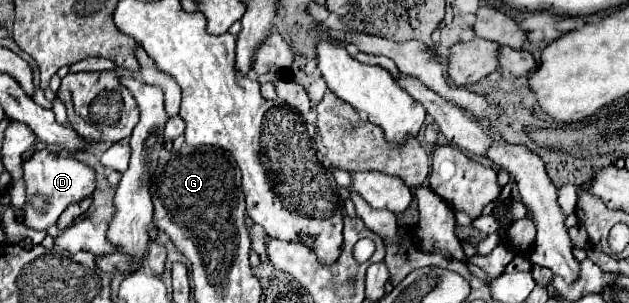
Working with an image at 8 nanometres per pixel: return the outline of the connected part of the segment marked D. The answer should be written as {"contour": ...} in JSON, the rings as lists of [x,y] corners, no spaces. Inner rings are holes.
{"contour":[[[35,151],[33,156],[22,163],[23,179],[26,182],[27,201],[24,205],[23,224],[34,230],[47,230],[50,225],[58,221],[62,211],[88,195],[92,195],[96,187],[96,173],[92,167],[84,165],[74,157],[56,157],[50,151]],[[35,195],[46,199],[48,206],[44,212],[38,212],[28,203],[28,199]]]}

